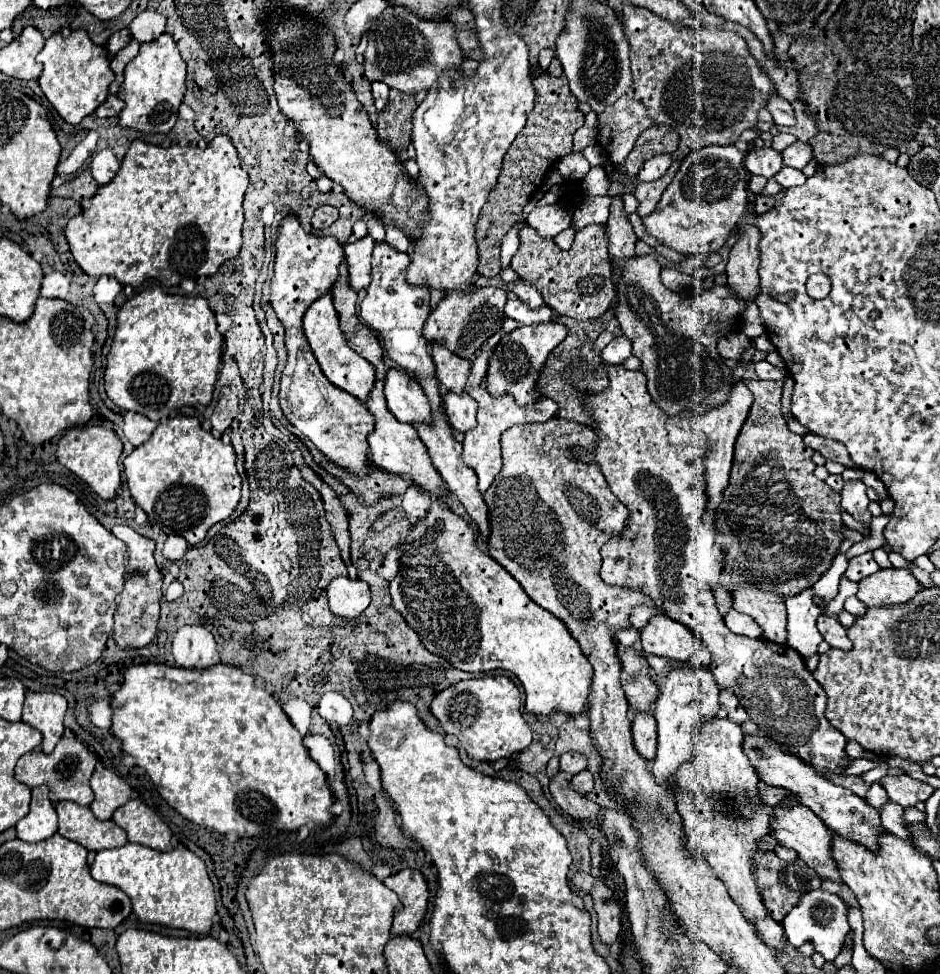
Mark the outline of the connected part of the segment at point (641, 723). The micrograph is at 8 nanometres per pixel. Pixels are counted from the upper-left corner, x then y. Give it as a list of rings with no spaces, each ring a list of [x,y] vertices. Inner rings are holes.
[[[636,713],[632,719],[632,739],[634,749],[646,759],[652,761],[656,755],[656,721],[652,715]]]

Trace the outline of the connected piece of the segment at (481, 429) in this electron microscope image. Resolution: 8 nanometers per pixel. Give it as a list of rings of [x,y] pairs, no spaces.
[[[482,379],[482,383],[478,387],[466,387],[466,393],[478,403],[478,425],[468,431],[464,435],[464,451],[462,451],[462,461],[474,469],[474,473],[478,475],[478,489],[484,493],[490,483],[494,481],[494,477],[500,473],[502,467],[502,457],[500,457],[500,435],[512,427],[514,423],[533,423],[548,421],[550,417],[556,417],[558,413],[558,405],[548,399],[548,397],[540,397],[536,399],[532,405],[520,407],[512,395],[500,395],[494,397],[488,393],[486,389],[486,381]]]

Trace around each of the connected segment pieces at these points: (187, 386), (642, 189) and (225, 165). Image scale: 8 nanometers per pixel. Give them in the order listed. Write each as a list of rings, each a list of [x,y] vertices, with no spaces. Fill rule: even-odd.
[[[146,287],[136,297],[128,299],[118,311],[118,327],[106,359],[104,389],[110,401],[120,409],[160,421],[182,405],[208,405],[212,401],[220,357],[222,335],[216,329],[214,313],[210,311],[210,305],[204,297],[166,295],[160,287]]]
[[[624,5],[622,27],[630,43],[632,85],[598,115],[600,147],[606,149],[610,161],[620,163],[632,151],[638,135],[652,125],[674,125],[680,133],[680,145],[672,153],[668,173],[652,183],[634,181],[634,197],[640,203],[638,215],[646,217],[654,211],[664,189],[674,179],[682,163],[682,151],[686,157],[690,151],[708,145],[734,145],[742,131],[756,127],[758,111],[766,107],[776,87],[750,55],[746,41],[734,31],[710,29],[704,25],[674,25],[634,5]],[[680,119],[686,123],[680,123]]]
[[[216,135],[206,149],[180,145],[162,149],[134,141],[116,177],[96,191],[90,209],[68,221],[64,233],[76,263],[90,277],[110,275],[130,287],[140,287],[146,279],[158,279],[162,285],[174,287],[184,279],[210,277],[224,261],[238,255],[242,247],[242,197],[246,187],[248,173],[240,167],[236,149],[226,135]]]

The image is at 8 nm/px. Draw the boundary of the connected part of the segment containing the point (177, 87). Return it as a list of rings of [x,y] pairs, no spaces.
[[[164,33],[160,39],[142,43],[140,53],[126,65],[124,83],[118,97],[126,103],[120,113],[120,127],[132,127],[142,133],[168,133],[176,119],[178,107],[186,93],[186,63],[182,61],[174,39]]]

